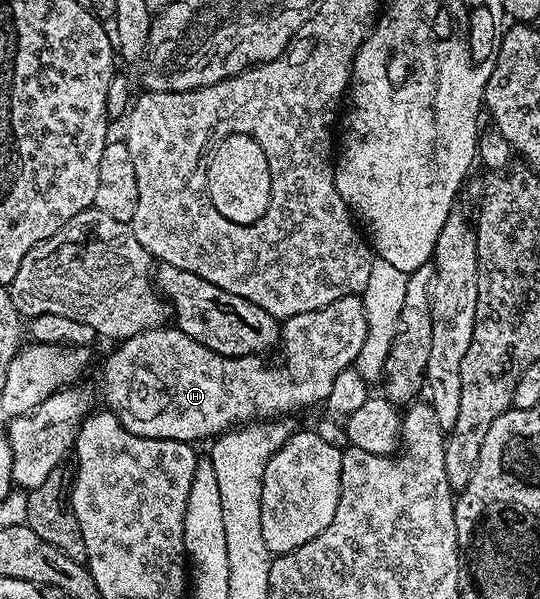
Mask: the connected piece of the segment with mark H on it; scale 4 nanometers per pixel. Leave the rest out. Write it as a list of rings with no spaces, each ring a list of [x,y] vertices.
[[[354,294],[352,296],[342,296],[338,300],[334,300],[333,303],[329,304],[328,307],[326,308],[317,308],[316,311],[306,311],[303,314],[299,315],[294,315],[287,317],[283,320],[283,323],[281,324],[280,327],[280,332],[279,332],[279,351],[281,353],[280,361],[276,362],[274,365],[270,366],[268,368],[268,365],[263,356],[222,356],[218,352],[212,351],[211,348],[204,347],[202,343],[198,343],[194,339],[192,339],[191,336],[186,336],[182,331],[180,331],[178,328],[172,325],[165,325],[160,328],[152,328],[149,329],[148,331],[144,331],[139,333],[138,335],[130,336],[125,338],[119,345],[121,345],[118,349],[114,350],[108,357],[108,359],[104,363],[104,367],[102,369],[102,381],[103,381],[103,389],[104,389],[104,399],[107,403],[105,405],[109,410],[114,413],[115,415],[118,416],[118,418],[121,421],[121,425],[124,426],[124,428],[134,435],[140,435],[141,438],[168,438],[172,439],[173,441],[189,441],[191,443],[196,443],[198,442],[198,439],[212,439],[216,436],[219,436],[220,434],[227,432],[230,428],[233,428],[234,426],[237,426],[239,423],[248,423],[251,421],[258,421],[261,419],[272,419],[275,417],[280,417],[286,414],[282,413],[288,413],[290,411],[294,411],[296,409],[302,409],[304,407],[308,407],[310,405],[316,404],[321,404],[326,398],[329,397],[330,391],[332,390],[332,385],[334,385],[334,381],[336,380],[336,377],[338,377],[339,373],[342,372],[342,370],[349,368],[358,358],[358,355],[362,351],[362,345],[364,343],[364,339],[367,338],[367,319],[365,317],[365,307],[363,307],[363,301],[361,299],[361,296],[358,296],[357,294]]]

